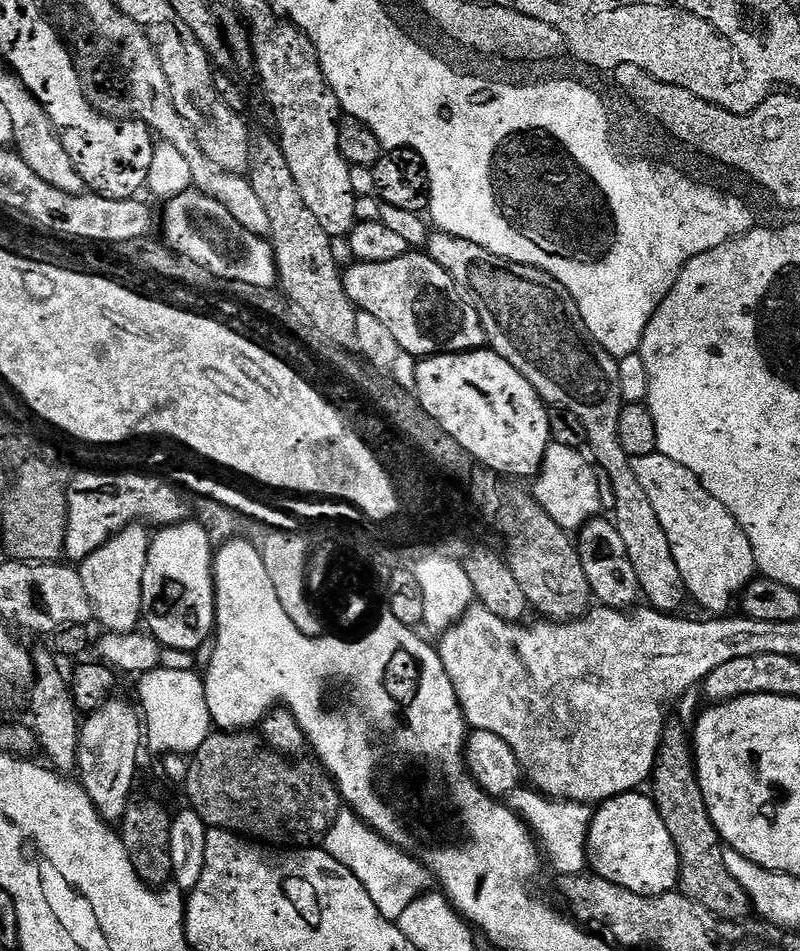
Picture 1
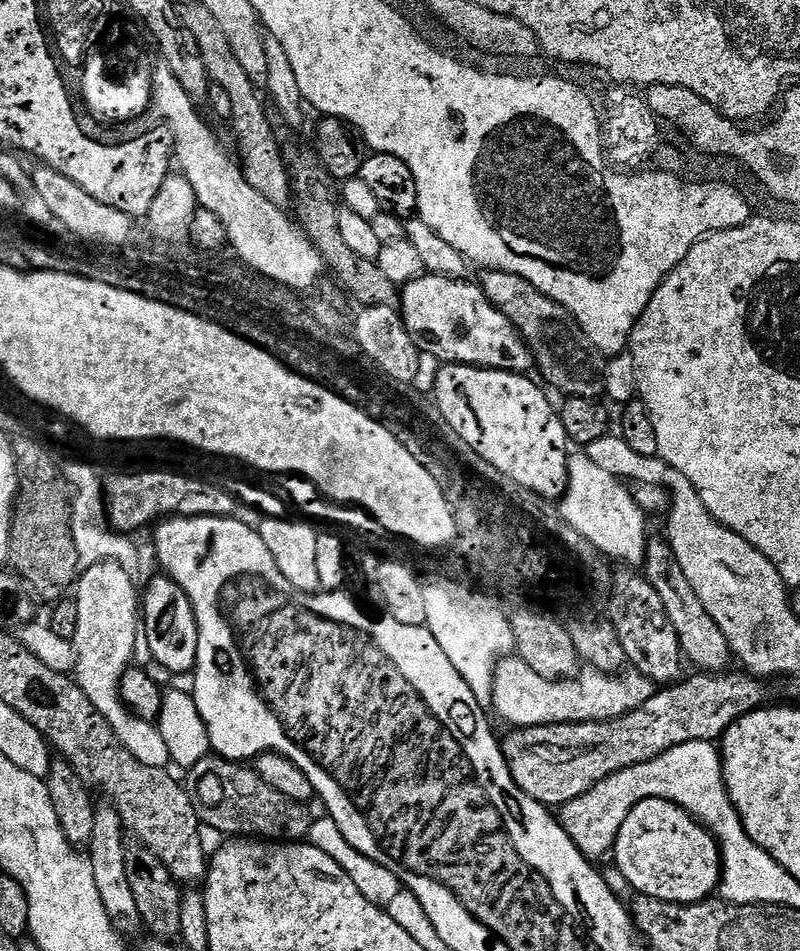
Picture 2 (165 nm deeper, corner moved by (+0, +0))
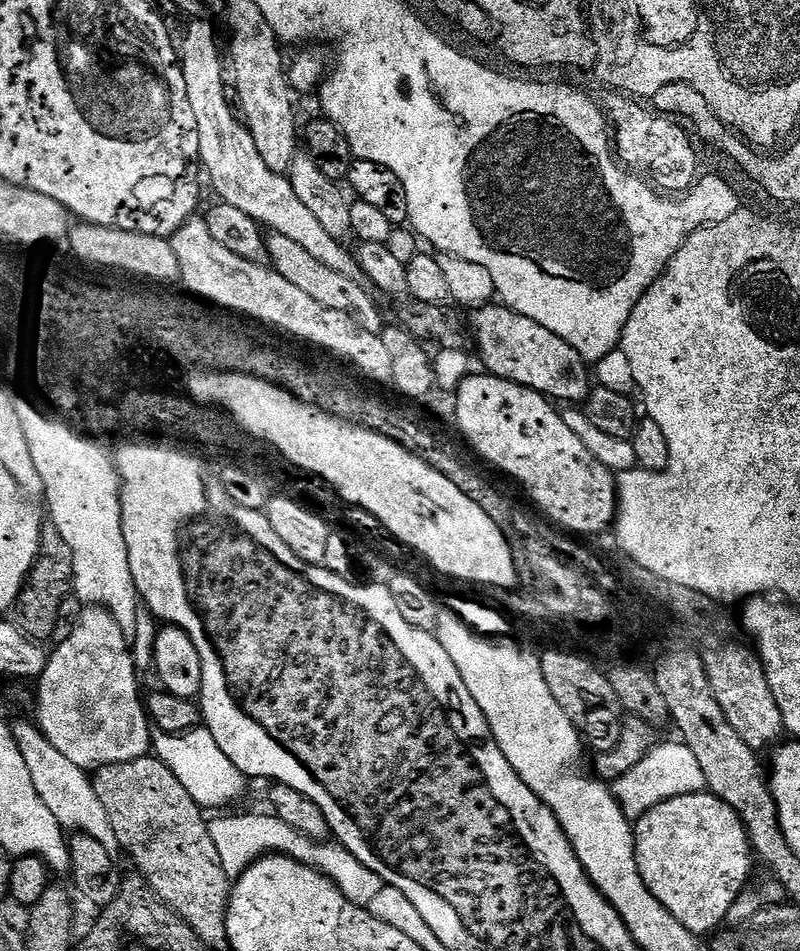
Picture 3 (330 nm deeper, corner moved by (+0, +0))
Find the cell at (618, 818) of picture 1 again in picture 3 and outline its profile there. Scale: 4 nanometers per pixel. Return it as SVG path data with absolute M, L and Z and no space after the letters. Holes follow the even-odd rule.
M709 790L682 794L642 814L635 821L634 831L638 874L642 874L646 890L650 890L650 894L654 894L654 898L658 898L658 902L662 902L662 906L666 906L668 913L678 918L686 930L697 934L715 933L721 927L719 924L728 920L728 911L734 902L749 887L748 875L754 863L752 843L735 810Z

